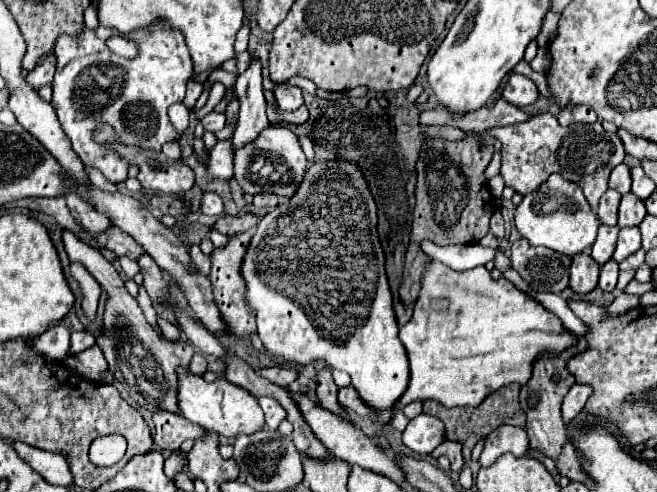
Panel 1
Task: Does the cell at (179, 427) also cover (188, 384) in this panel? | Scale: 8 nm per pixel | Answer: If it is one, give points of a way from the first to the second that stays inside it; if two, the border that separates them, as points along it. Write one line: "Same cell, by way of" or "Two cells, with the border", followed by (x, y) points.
Two cells, with the border (180, 413), (187, 420), (189, 420), (189, 422), (202, 426), (206, 431)

